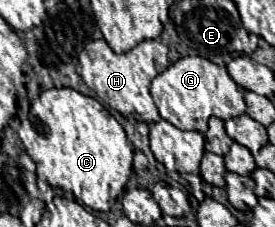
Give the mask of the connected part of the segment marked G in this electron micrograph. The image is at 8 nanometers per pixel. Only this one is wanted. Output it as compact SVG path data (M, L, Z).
M183 57L159 73L151 83L151 95L159 115L183 131L207 131L211 115L227 121L245 113L245 99L241 87L229 77L223 67L217 67L203 57Z

